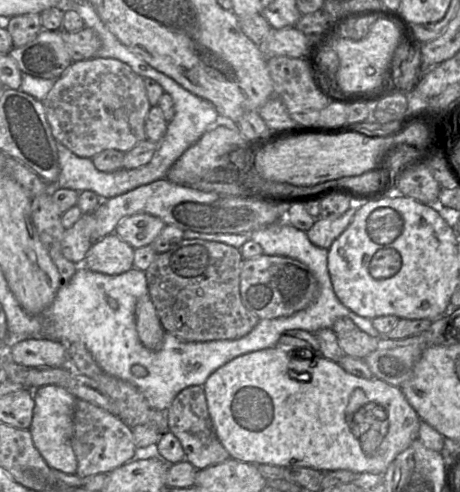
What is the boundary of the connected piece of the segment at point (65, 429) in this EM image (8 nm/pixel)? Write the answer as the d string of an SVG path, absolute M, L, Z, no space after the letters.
M43 385L33 390L33 395L35 405L29 430L34 445L50 467L66 474L75 474L77 457L72 447L72 436L77 398L60 385Z

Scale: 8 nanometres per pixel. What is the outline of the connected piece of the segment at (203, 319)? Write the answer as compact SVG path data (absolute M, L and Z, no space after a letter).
M182 239L167 252L156 257L145 271L150 298L165 332L187 342L233 340L247 335L258 324L259 318L242 303L240 274L243 257L240 249L221 242L201 239Z

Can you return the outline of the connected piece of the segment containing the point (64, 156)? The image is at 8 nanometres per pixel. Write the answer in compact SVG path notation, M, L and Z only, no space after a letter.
M57 142L56 144L60 174L55 183L49 184L52 191L60 188L72 189L79 193L90 190L97 194L102 200L107 200L132 191L139 186L164 179L168 173L165 160L157 161L156 156L153 156L152 160L147 165L136 169L120 169L110 173L101 172L94 166L92 159L79 157L61 143Z

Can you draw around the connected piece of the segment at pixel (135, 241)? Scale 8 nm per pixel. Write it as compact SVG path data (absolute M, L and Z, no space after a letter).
M136 214L122 219L115 229L115 234L137 249L151 245L165 226L166 223L158 217Z

